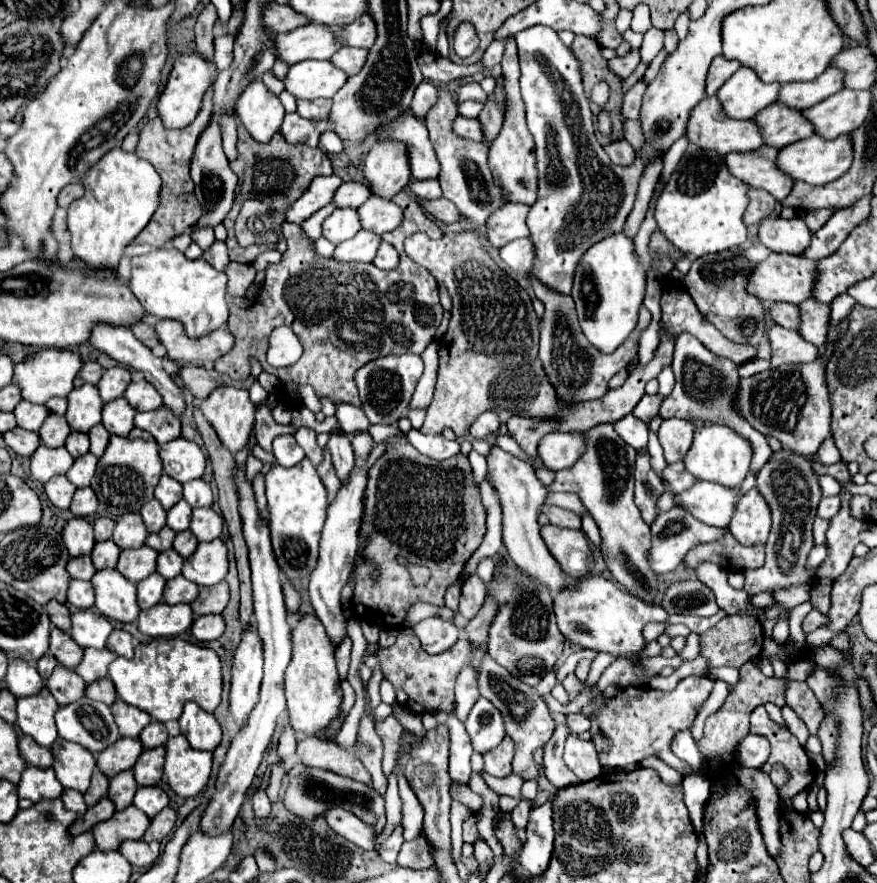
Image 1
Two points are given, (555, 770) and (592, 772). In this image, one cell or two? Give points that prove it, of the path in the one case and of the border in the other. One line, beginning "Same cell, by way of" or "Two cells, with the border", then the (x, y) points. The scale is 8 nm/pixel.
Two cells, with the border (572, 733), (569, 734), (568, 740), (566, 741), (565, 749), (563, 752), (563, 760), (566, 764), (566, 767), (570, 771), (573, 771), (582, 781)

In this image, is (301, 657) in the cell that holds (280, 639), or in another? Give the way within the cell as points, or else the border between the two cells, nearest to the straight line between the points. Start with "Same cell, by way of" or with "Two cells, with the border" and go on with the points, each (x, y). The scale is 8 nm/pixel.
Two cells, with the border (287, 710), (287, 701), (285, 700), (284, 689), (285, 670), (288, 668), (289, 662), (292, 658), (293, 629)

